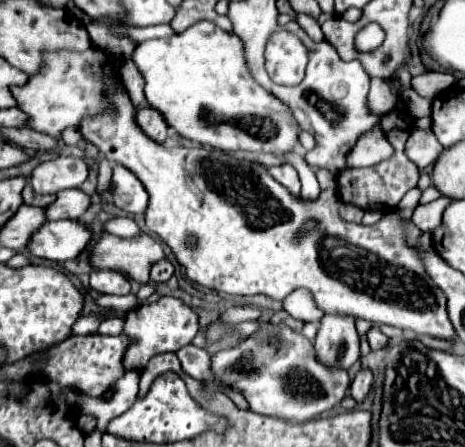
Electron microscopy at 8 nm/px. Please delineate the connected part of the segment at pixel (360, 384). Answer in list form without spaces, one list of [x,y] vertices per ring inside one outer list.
[[[362,367],[362,369],[354,375],[354,381],[352,381],[352,385],[350,385],[350,395],[352,395],[356,401],[362,401],[362,399],[368,395],[368,391],[372,389],[372,381],[374,381],[372,371],[366,369],[366,367]]]

